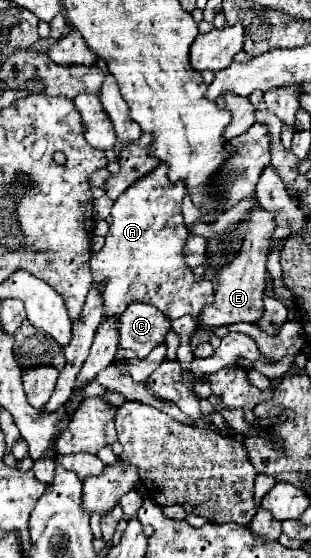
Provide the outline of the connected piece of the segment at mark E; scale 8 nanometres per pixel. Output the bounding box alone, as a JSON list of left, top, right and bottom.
[198,208,276,326]

